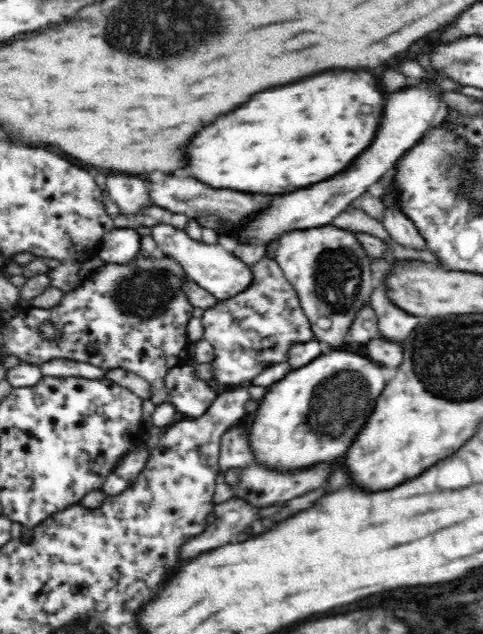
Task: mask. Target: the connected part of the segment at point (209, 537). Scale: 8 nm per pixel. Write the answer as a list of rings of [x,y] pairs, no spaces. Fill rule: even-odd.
[[[230,499],[226,502],[215,504],[213,512],[216,520],[208,525],[204,532],[190,538],[180,546],[180,558],[194,558],[198,554],[228,544],[234,534],[242,532],[252,520],[256,520],[256,508],[246,504],[244,500]]]

